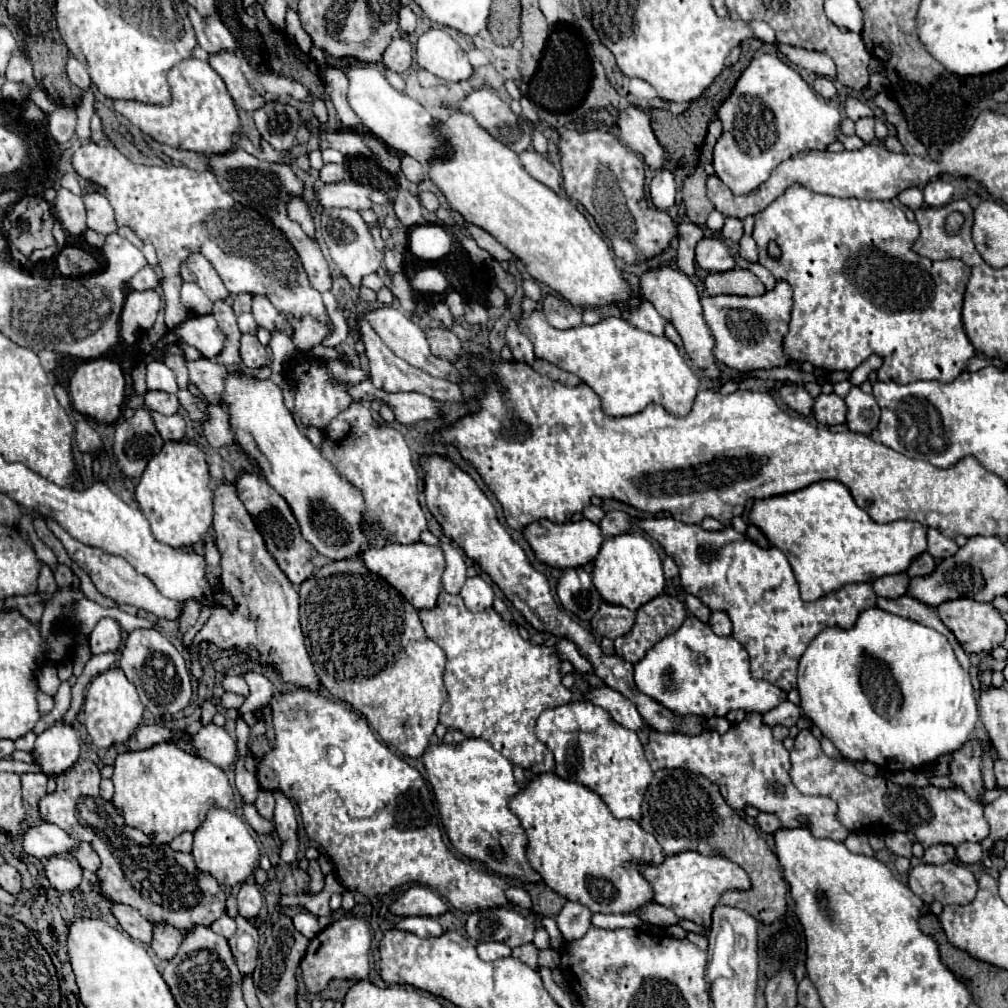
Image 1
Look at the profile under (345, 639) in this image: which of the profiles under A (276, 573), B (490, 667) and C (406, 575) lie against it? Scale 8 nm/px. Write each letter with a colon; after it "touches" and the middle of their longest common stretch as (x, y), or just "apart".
A: touches (303, 638)
B: touches (444, 664)
C: touches (389, 584)

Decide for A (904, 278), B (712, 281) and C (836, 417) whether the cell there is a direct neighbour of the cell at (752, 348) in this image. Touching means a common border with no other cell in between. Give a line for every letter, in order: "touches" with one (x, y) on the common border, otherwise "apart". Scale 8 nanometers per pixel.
A: touches (789, 319)
B: touches (738, 294)
C: apart

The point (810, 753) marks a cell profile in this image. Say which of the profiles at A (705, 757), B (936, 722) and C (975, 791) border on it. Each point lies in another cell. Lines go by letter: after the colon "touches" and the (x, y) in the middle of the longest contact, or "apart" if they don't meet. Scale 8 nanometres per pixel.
A: touches (815, 795)
B: touches (849, 759)
C: touches (967, 795)

